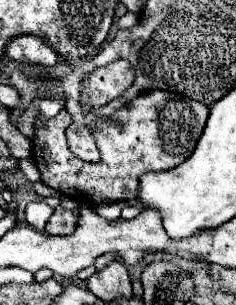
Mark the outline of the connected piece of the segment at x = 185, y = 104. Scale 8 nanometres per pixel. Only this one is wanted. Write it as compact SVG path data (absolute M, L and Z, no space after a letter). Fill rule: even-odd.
M151 90L137 96L131 104L115 112L113 118L100 117L91 125L91 131L99 152L101 162L83 162L73 156L67 148L65 130L69 124L67 112L61 110L55 118L37 118L35 138L32 139L31 158L41 174L41 182L53 190L79 200L83 206L97 208L99 204L121 202L137 196L137 178L145 172L171 170L185 162L205 128L209 118L209 108L203 102L191 100L183 94L169 90ZM47 166L47 170L45 170Z

